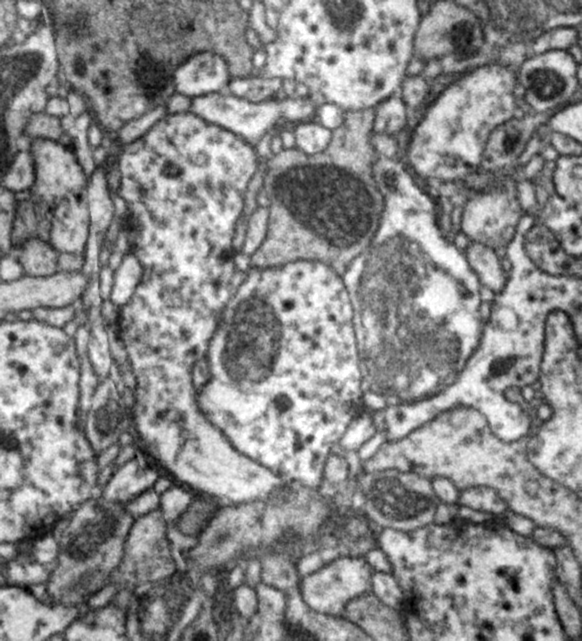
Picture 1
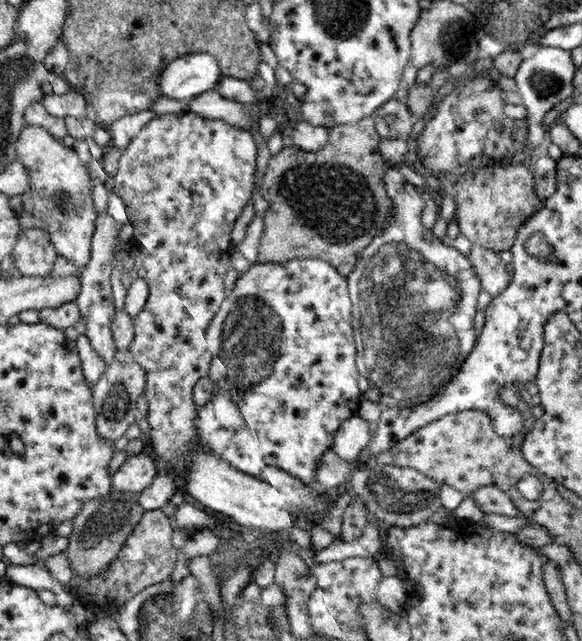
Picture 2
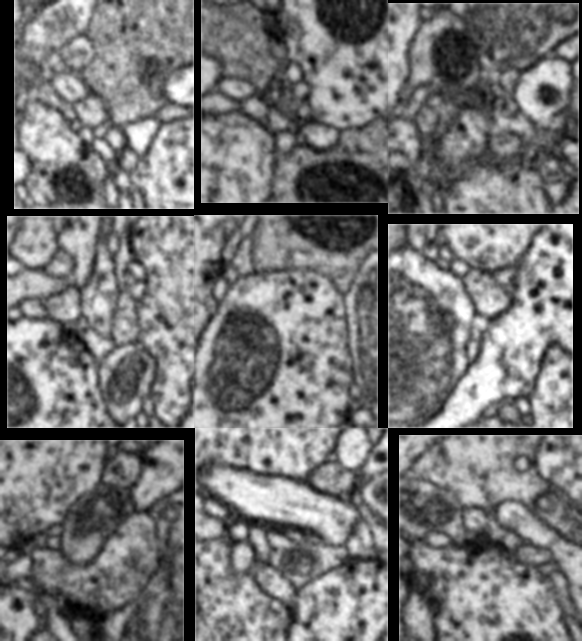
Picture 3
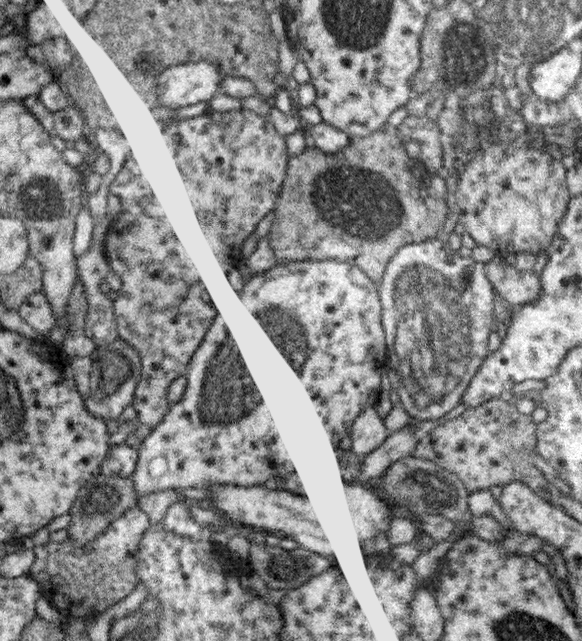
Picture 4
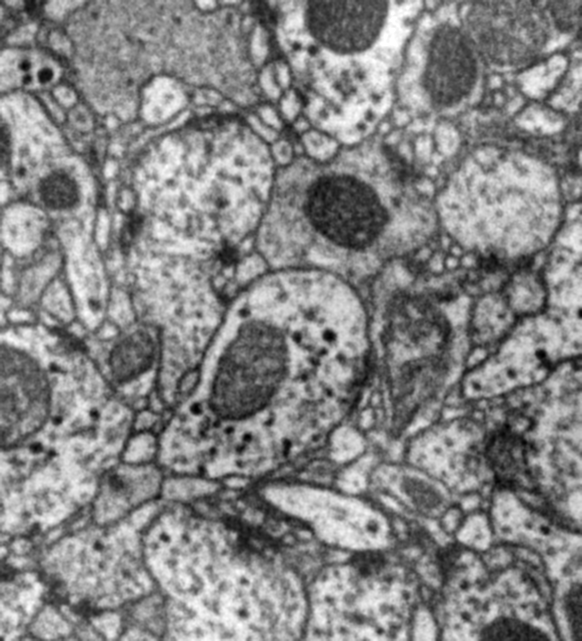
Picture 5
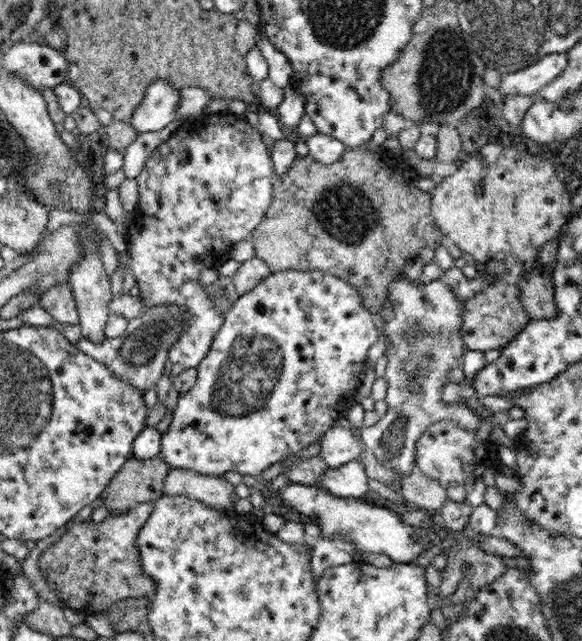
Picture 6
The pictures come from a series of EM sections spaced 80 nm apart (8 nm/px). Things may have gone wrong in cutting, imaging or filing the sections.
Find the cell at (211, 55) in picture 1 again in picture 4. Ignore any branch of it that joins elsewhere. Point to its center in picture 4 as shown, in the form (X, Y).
(184, 85)

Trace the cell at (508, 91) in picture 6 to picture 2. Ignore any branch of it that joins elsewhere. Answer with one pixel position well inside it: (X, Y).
(545, 80)

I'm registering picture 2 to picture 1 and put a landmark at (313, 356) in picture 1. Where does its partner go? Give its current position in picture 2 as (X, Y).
(311, 355)

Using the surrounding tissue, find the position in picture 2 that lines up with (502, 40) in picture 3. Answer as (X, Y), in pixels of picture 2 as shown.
(500, 28)

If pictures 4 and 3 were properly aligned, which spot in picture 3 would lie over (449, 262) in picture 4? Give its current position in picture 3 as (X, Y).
(425, 279)

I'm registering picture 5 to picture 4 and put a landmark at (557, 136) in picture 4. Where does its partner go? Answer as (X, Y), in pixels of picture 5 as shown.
(546, 142)

